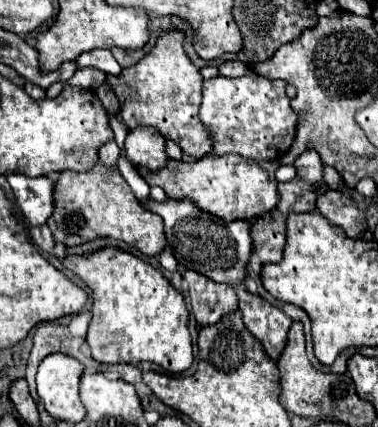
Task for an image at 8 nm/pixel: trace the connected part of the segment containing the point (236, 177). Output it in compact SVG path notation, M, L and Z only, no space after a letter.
M205 155L197 161L185 163L185 161L169 161L165 169L161 171L149 171L139 169L139 175L153 187L161 187L169 199L189 199L195 207L209 211L211 215L221 217L223 221L235 221L235 219L251 219L259 217L261 213L267 213L275 209L279 203L279 191L275 181L275 171L281 163L279 161L253 161L239 155L223 155L213 157Z

